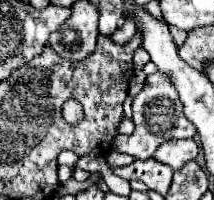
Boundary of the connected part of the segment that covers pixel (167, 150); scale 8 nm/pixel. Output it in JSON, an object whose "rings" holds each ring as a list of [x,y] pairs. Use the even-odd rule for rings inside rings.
{"rings":[[[192,138],[188,140],[168,140],[158,146],[154,158],[162,164],[168,164],[172,170],[180,170],[186,162],[194,160],[198,154],[198,146]]]}

